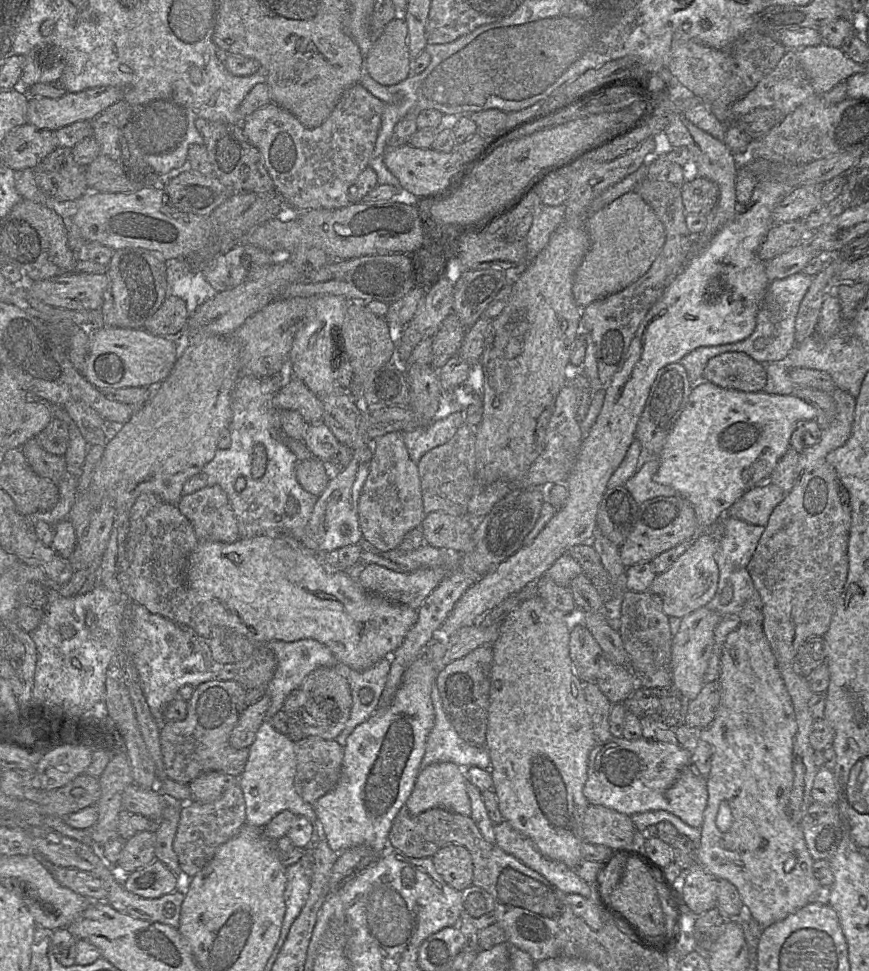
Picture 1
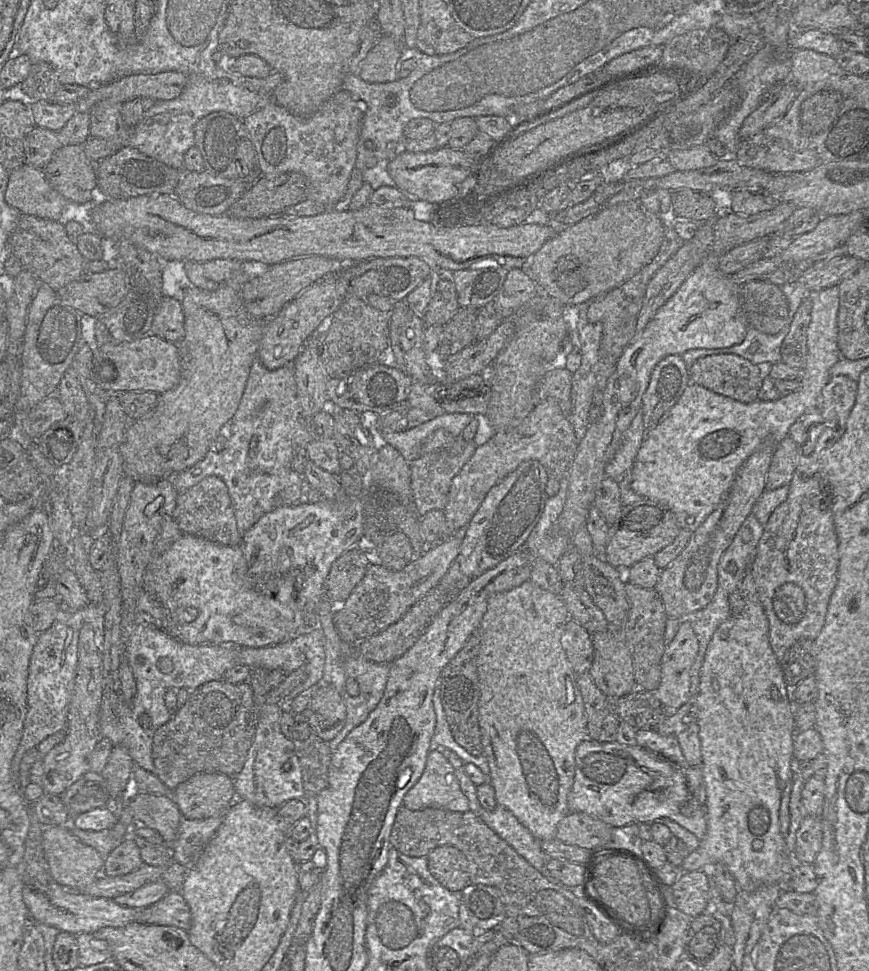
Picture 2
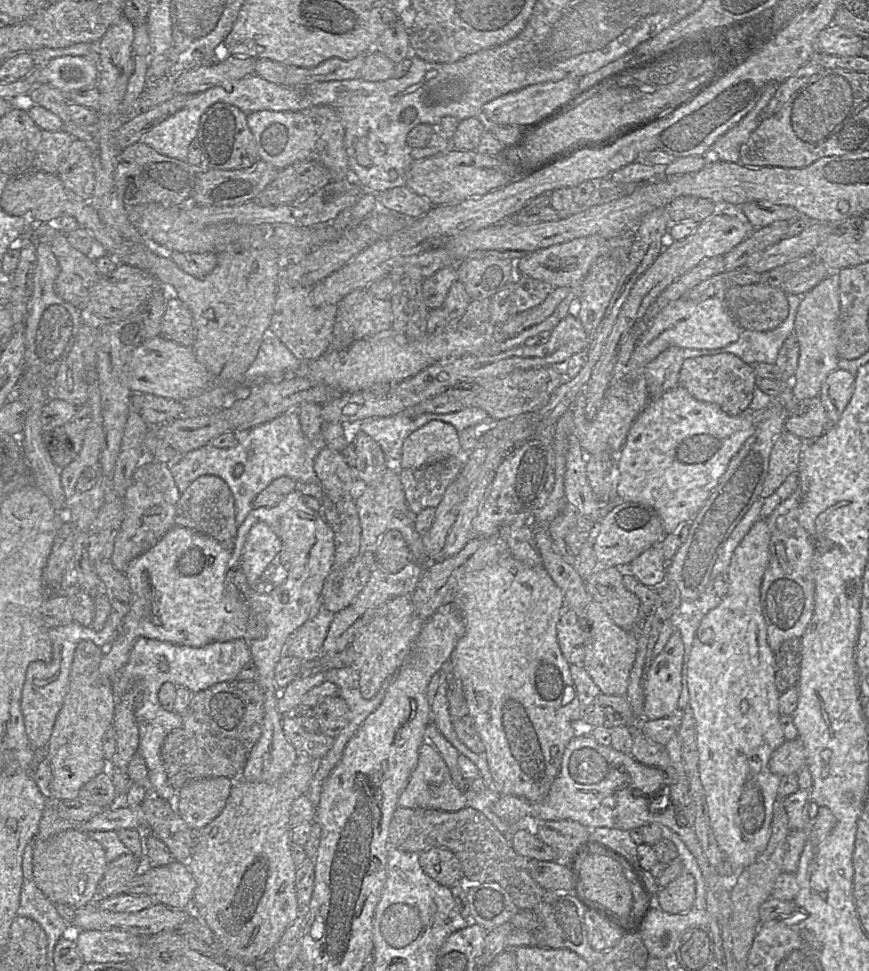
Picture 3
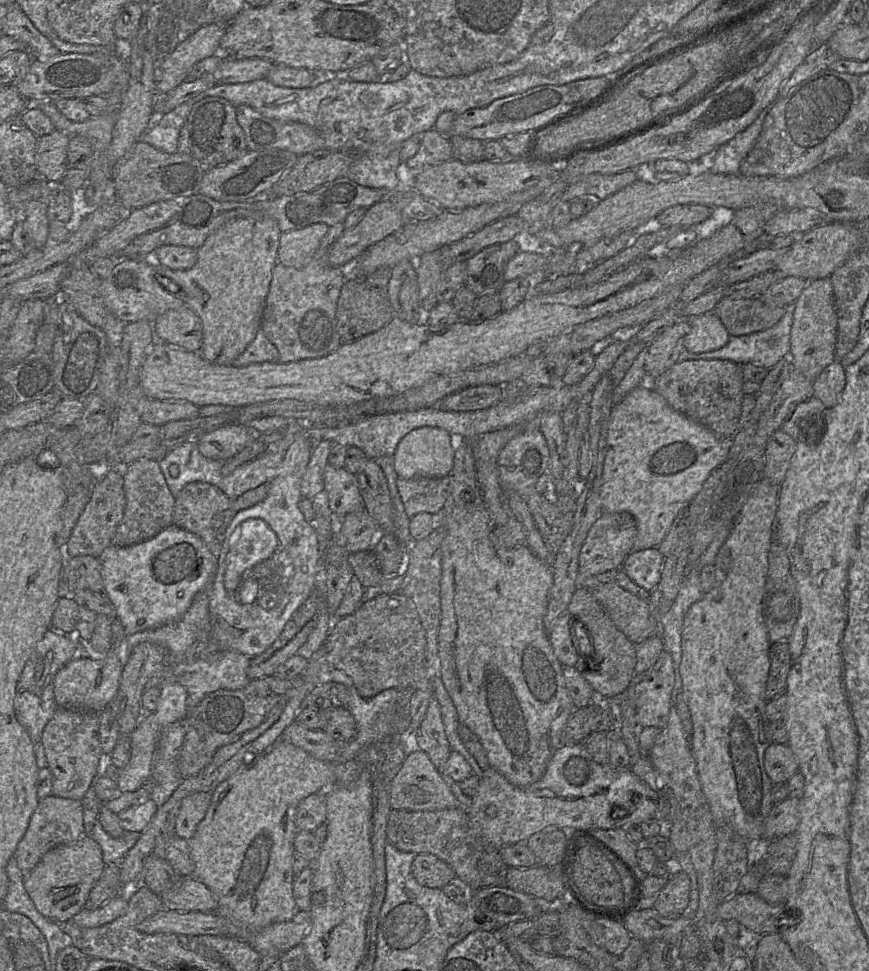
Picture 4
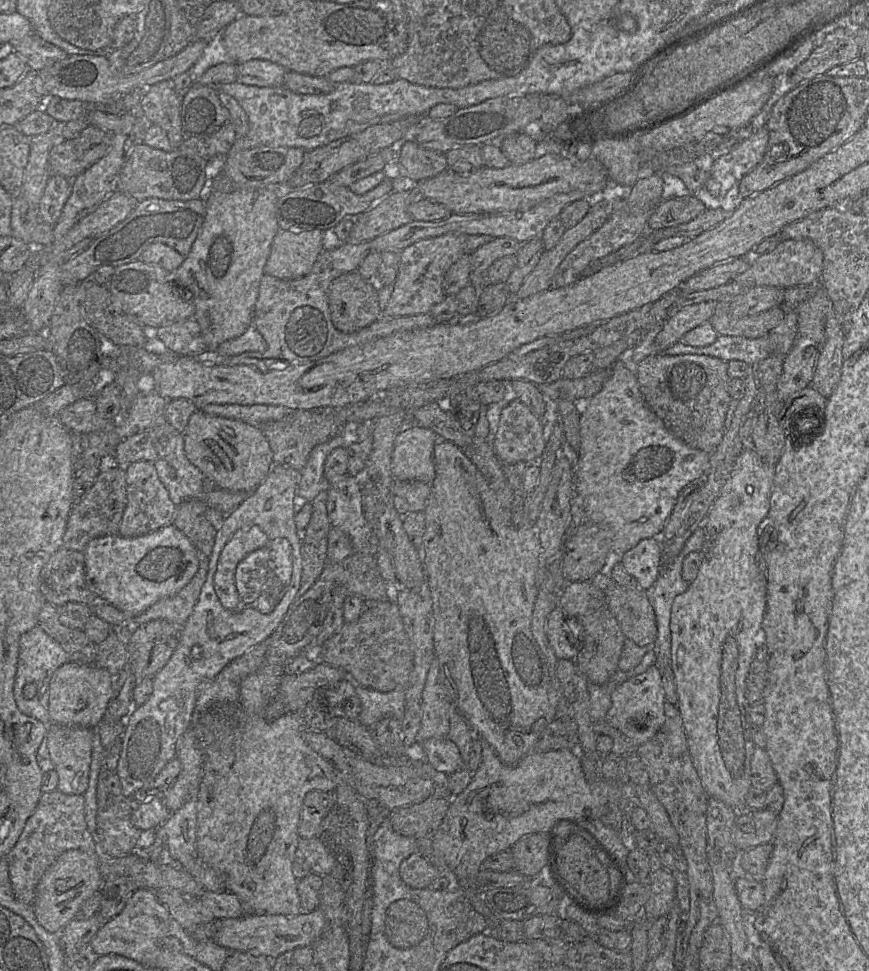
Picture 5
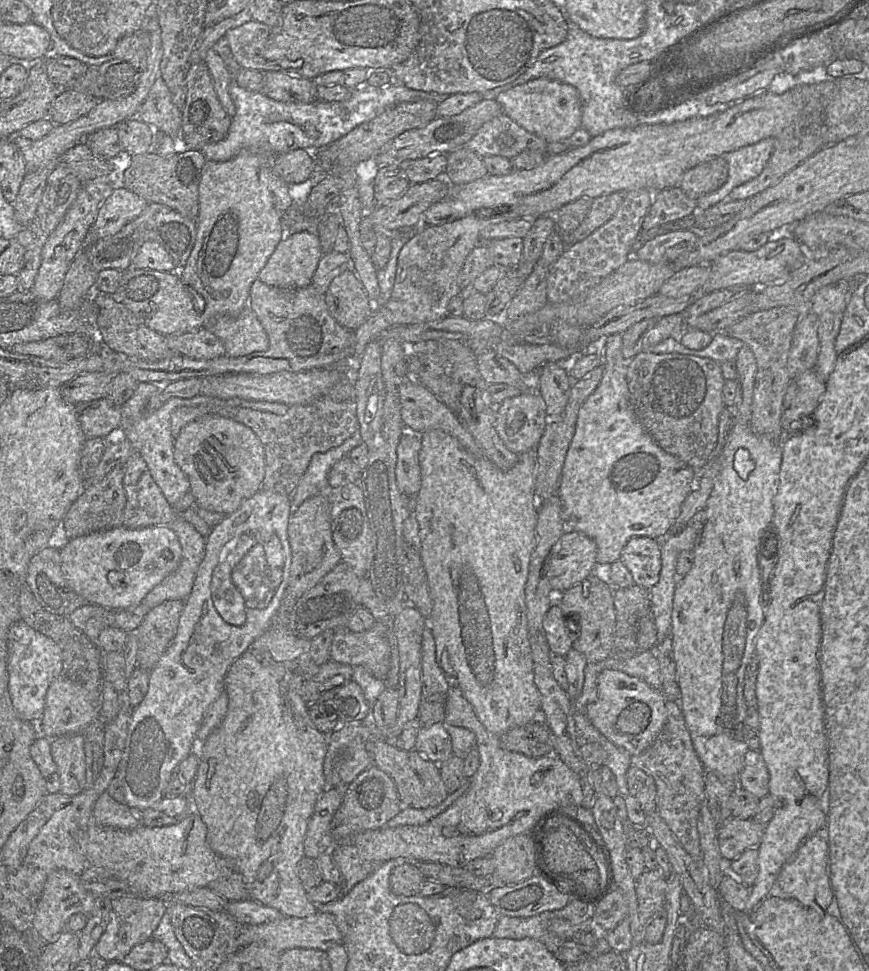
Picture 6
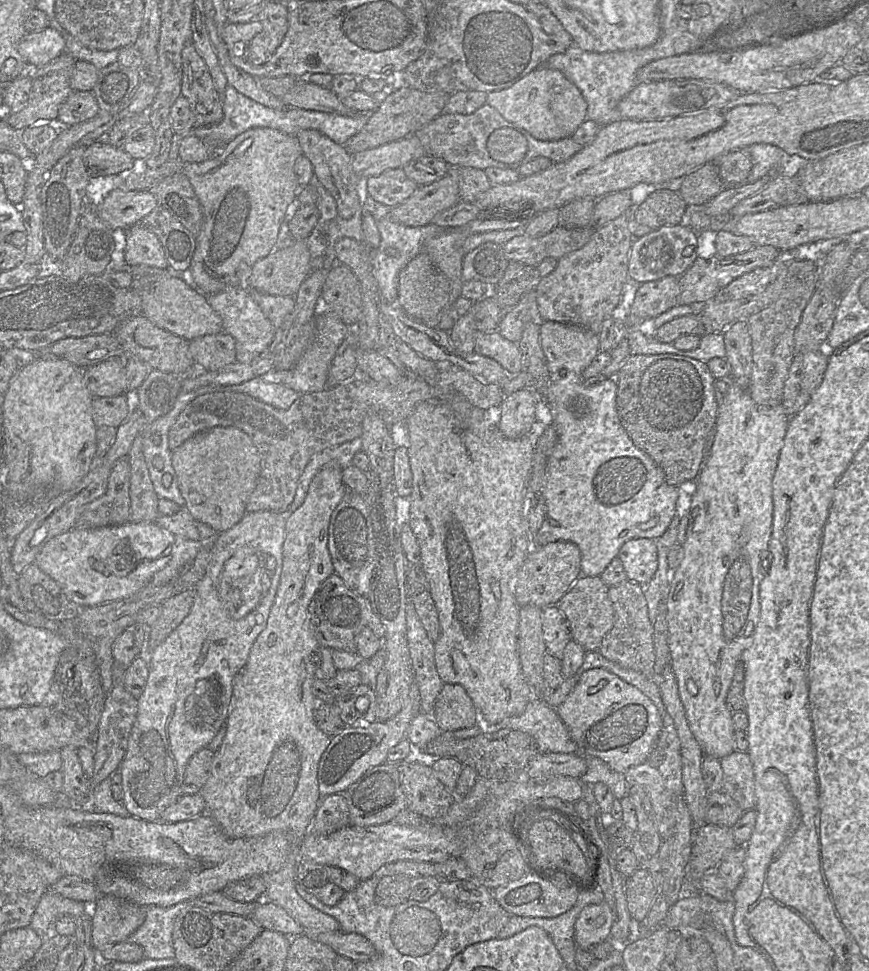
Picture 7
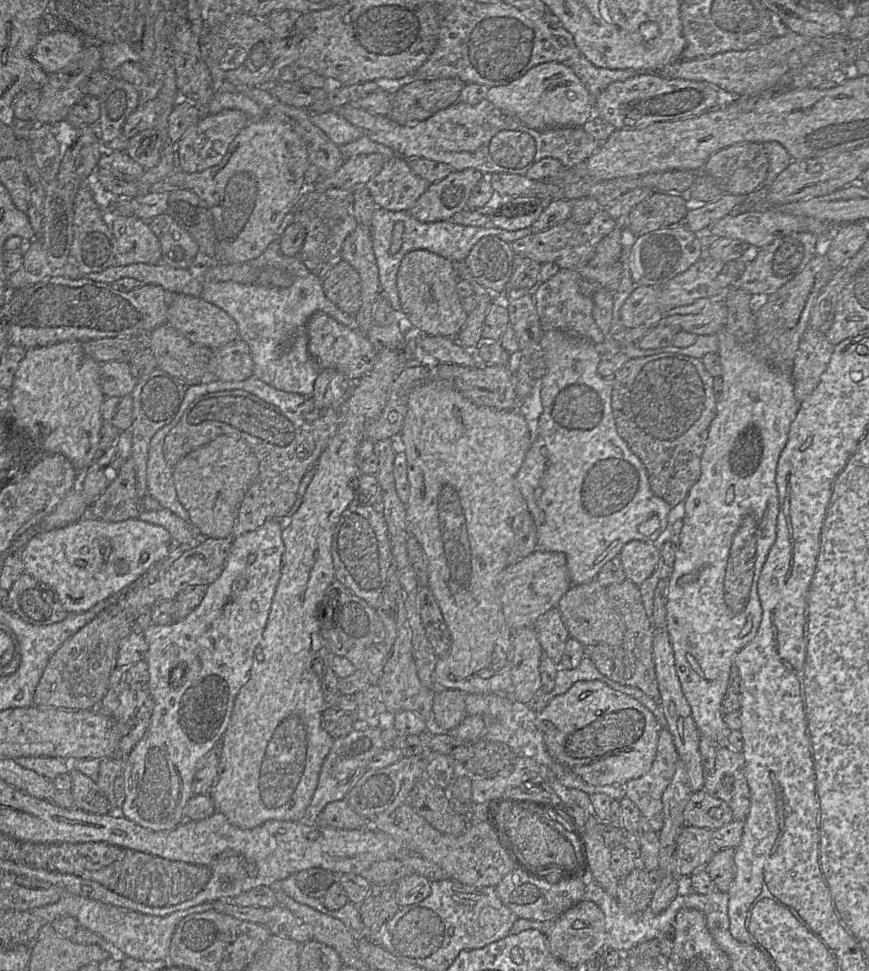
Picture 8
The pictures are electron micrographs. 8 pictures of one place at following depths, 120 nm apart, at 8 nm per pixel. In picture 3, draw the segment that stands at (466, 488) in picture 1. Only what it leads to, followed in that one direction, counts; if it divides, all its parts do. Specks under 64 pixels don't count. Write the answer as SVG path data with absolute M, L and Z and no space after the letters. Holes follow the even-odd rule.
M460 455L418 469L399 469L399 479L410 510L417 514L424 508L436 508L463 463L464 455Z

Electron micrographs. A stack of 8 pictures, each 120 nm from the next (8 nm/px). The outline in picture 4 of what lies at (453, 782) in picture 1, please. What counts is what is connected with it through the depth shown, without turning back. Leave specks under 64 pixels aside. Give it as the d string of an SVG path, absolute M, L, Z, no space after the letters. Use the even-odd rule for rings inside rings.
M418 750L409 753L389 785L390 806L394 810L438 811L459 807L459 803L441 772L428 755Z

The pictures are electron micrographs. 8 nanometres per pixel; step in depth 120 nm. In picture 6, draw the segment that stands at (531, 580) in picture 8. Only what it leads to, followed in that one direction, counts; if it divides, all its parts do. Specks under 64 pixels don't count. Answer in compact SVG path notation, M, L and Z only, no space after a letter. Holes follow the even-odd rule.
M564 533L546 561L546 578L553 591L565 592L587 578L597 565L597 547L585 534Z

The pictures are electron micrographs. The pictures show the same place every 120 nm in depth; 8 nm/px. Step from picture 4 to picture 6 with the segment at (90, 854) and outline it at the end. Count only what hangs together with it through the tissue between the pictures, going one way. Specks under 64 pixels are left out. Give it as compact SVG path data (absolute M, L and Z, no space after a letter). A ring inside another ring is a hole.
M60 869L52 872L46 880L33 919L33 928L46 943L57 939L64 931L64 924L70 916L75 913L89 916L94 910L95 897L82 886L79 876Z

